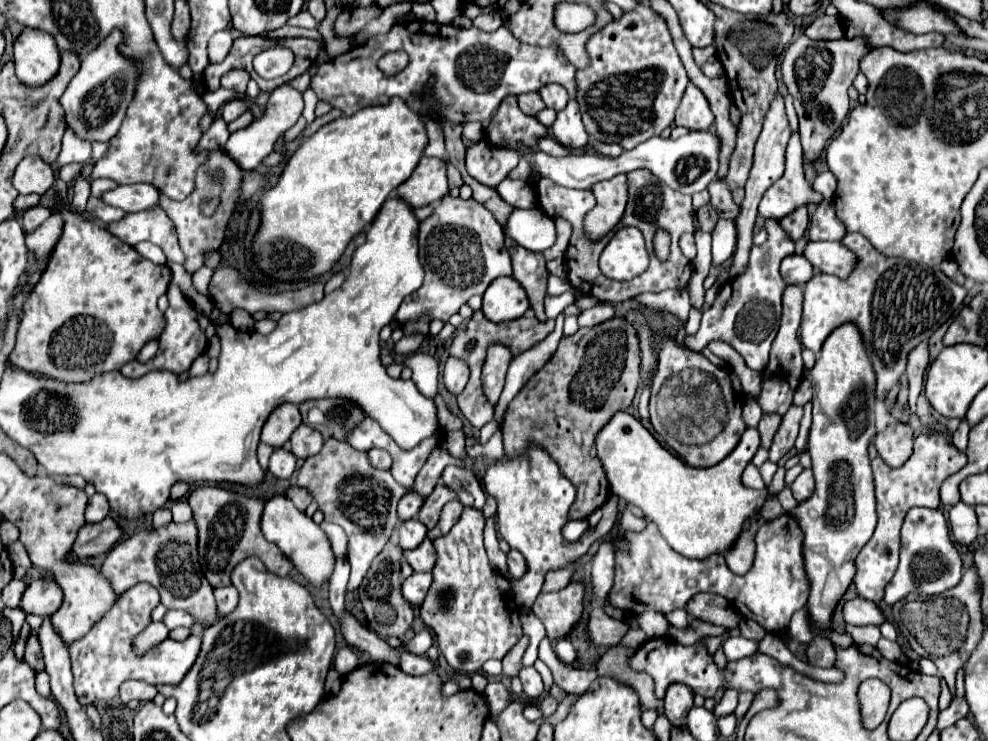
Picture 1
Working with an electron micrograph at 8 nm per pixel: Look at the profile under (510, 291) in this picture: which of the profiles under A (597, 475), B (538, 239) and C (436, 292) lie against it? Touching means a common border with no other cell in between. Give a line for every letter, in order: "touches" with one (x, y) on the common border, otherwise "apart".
A: apart
B: apart
C: touches (494, 280)

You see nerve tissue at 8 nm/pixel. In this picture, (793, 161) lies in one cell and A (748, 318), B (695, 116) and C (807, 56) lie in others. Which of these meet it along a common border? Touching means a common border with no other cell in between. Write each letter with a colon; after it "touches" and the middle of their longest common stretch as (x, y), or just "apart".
A: touches (772, 219)
B: apart
C: touches (801, 147)

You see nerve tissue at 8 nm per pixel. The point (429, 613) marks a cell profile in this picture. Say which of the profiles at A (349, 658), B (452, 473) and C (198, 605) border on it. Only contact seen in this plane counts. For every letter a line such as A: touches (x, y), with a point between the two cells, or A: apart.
A: apart
B: touches (473, 506)
C: apart

